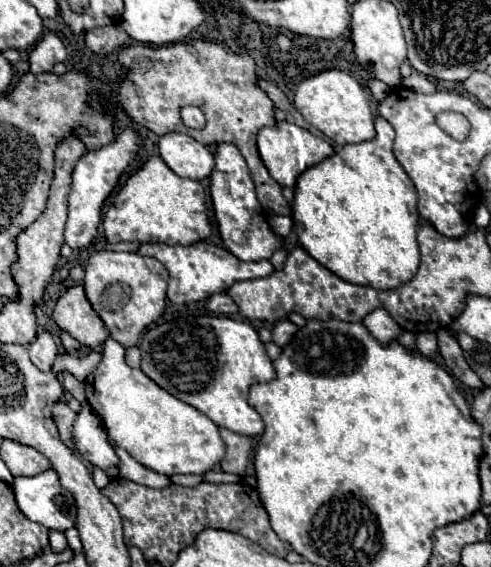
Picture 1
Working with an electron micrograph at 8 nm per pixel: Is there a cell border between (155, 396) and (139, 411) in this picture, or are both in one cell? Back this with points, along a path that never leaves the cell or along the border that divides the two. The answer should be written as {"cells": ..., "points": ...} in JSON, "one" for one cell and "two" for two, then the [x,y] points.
{"cells":"one","points":[[143,397]]}

